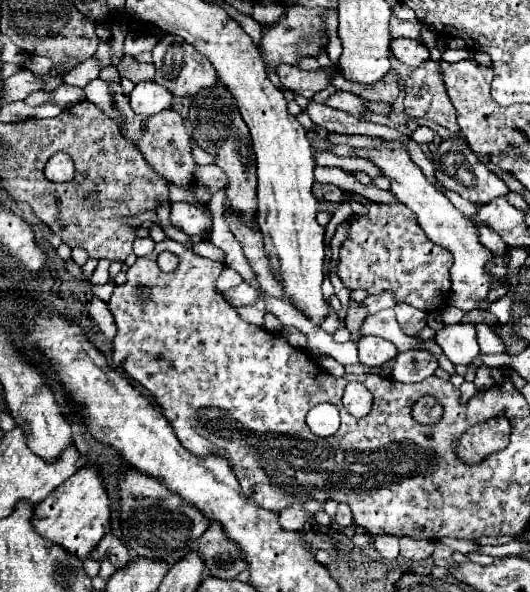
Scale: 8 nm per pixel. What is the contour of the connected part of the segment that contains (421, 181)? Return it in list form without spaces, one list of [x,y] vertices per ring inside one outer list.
[[[382,140],[378,148],[358,148],[356,156],[370,160],[380,170],[380,174],[390,180],[392,194],[396,194],[396,198],[416,214],[416,220],[420,228],[426,232],[426,236],[452,252],[454,266],[450,270],[452,272],[450,304],[464,312],[474,310],[480,304],[480,300],[486,298],[492,282],[492,276],[486,274],[486,262],[492,258],[492,252],[478,242],[478,230],[474,228],[474,224],[460,210],[456,210],[452,202],[424,176],[420,166],[412,162],[408,148],[402,142]]]

